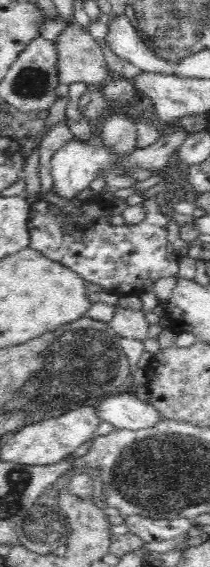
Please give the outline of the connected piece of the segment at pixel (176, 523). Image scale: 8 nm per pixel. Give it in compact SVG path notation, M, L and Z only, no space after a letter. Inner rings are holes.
M131 515L125 518L125 526L143 543L151 543L179 538L187 524L181 518L155 519Z

